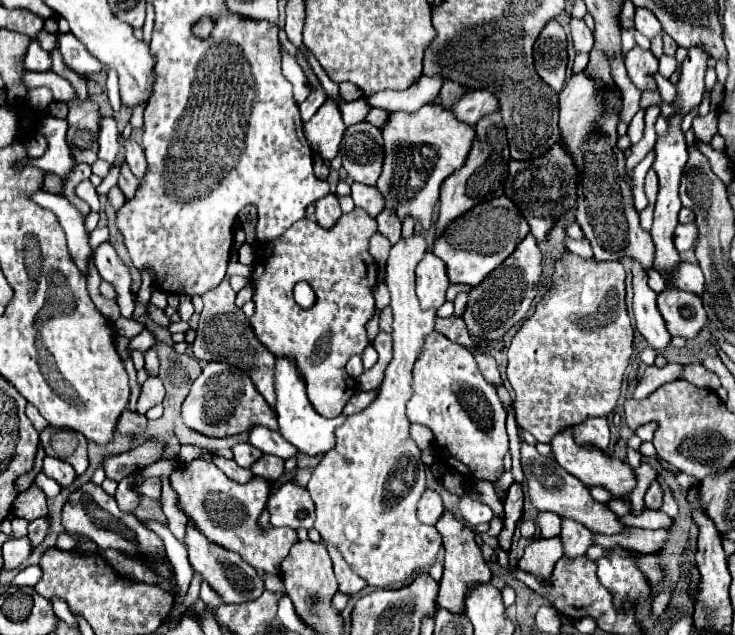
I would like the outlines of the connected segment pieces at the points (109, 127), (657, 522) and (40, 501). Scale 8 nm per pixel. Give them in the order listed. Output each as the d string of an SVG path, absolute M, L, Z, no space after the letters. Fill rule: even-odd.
M101 117L99 119L97 143L99 143L99 159L103 159L107 163L113 163L117 153L119 153L119 149L121 149L115 119L111 119L111 117Z
M647 508L638 516L624 515L620 517L620 521L627 526L651 530L666 529L673 523L673 520L662 511Z
M32 484L27 491L21 492L14 504L13 513L16 517L29 519L39 519L39 517L47 517L47 503L45 503L45 493Z

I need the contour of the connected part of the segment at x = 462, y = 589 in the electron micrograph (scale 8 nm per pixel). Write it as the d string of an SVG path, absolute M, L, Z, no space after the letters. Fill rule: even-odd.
M451 511L443 513L443 517L437 521L437 531L443 537L443 549L445 549L445 571L441 579L441 589L439 589L439 599L437 605L451 611L451 613L465 613L465 597L467 593L477 587L485 585L491 581L491 569L487 561L481 555L481 549L475 543L475 533L467 523L459 523Z

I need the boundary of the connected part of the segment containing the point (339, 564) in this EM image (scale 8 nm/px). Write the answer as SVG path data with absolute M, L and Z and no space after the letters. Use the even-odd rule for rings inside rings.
M325 543L325 547L327 547L327 551L331 555L331 561L333 561L333 571L335 571L335 577L339 581L339 591L347 593L347 595L359 593L367 583L363 579L359 579L359 575L355 575L351 571L351 567L347 567L347 563L341 559L343 555L339 555L339 549L335 545Z

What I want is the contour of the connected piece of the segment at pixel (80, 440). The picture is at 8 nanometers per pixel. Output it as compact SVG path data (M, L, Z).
M45 427L41 431L41 445L49 457L63 459L73 465L73 469L83 475L89 467L87 439L71 429Z

